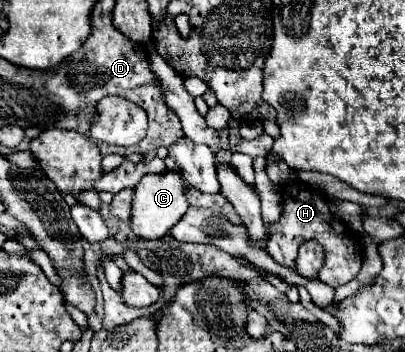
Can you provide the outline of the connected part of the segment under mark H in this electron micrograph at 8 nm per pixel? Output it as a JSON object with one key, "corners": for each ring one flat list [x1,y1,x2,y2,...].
{"corners":[[296,180,290,186,284,188,284,204,282,204,282,216,276,224,270,226,270,234,272,238,268,240,268,254,282,266,292,266,296,252,300,248,300,244,304,242,318,242,324,252,326,252,326,266,320,270,320,280,332,288,338,288,346,282,350,282,352,278,356,278,360,264,362,264,362,246,352,238,352,234,330,214,328,204,322,198,322,192,318,192,316,188]]}

